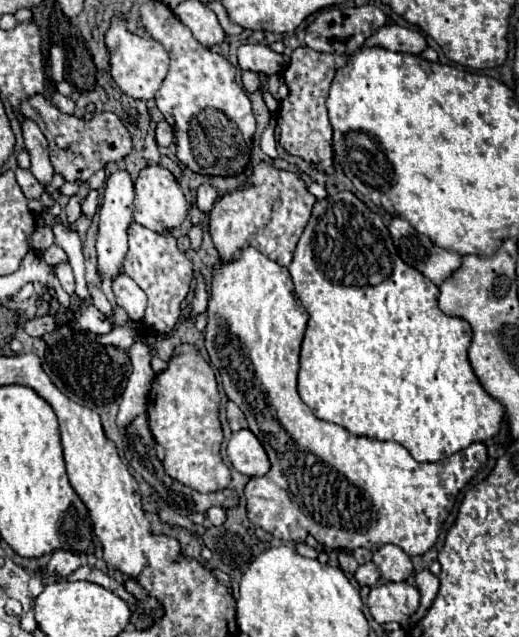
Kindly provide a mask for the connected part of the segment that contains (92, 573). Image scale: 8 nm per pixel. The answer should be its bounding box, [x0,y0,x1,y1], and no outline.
[65,566,135,606]

